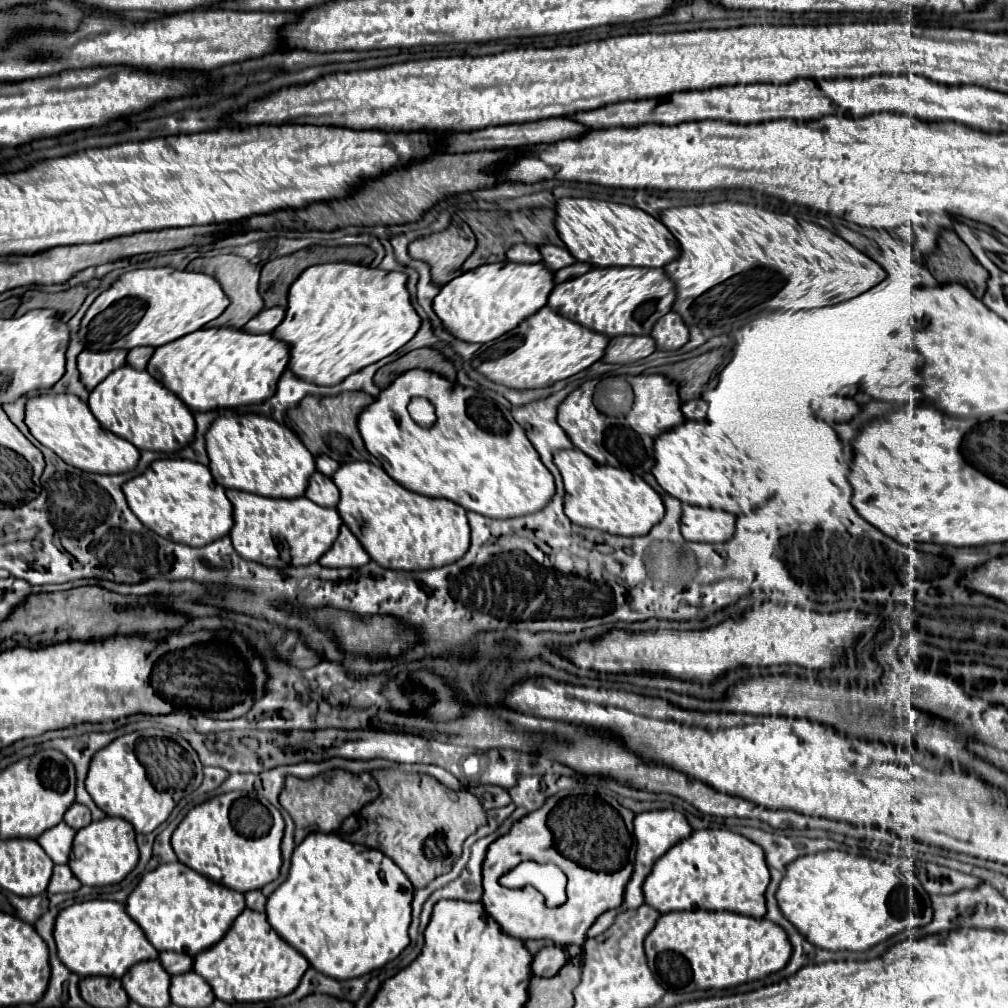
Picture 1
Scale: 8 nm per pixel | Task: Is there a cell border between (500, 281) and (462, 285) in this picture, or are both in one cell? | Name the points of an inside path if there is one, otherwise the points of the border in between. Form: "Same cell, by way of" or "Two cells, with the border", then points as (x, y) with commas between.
Same cell, by way of (480, 285)

